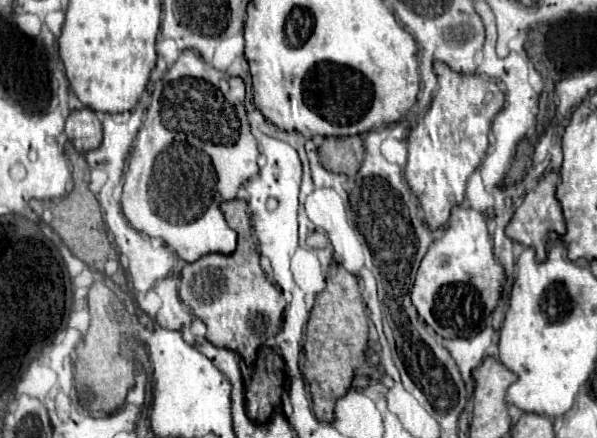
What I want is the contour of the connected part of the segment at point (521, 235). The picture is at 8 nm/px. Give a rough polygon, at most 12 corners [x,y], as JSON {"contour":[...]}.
{"contour":[[544,175],[516,207],[506,233],[546,257],[550,231],[564,235],[560,175]]}

